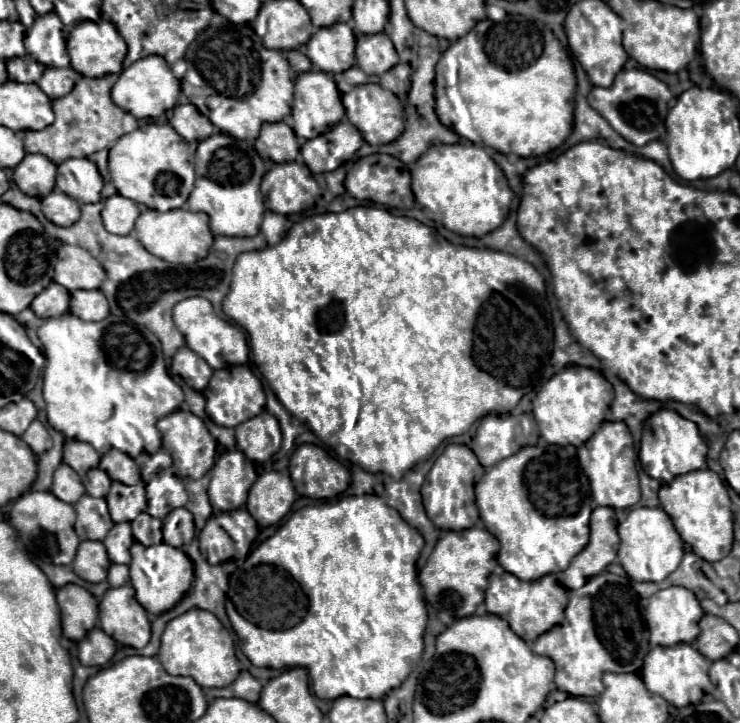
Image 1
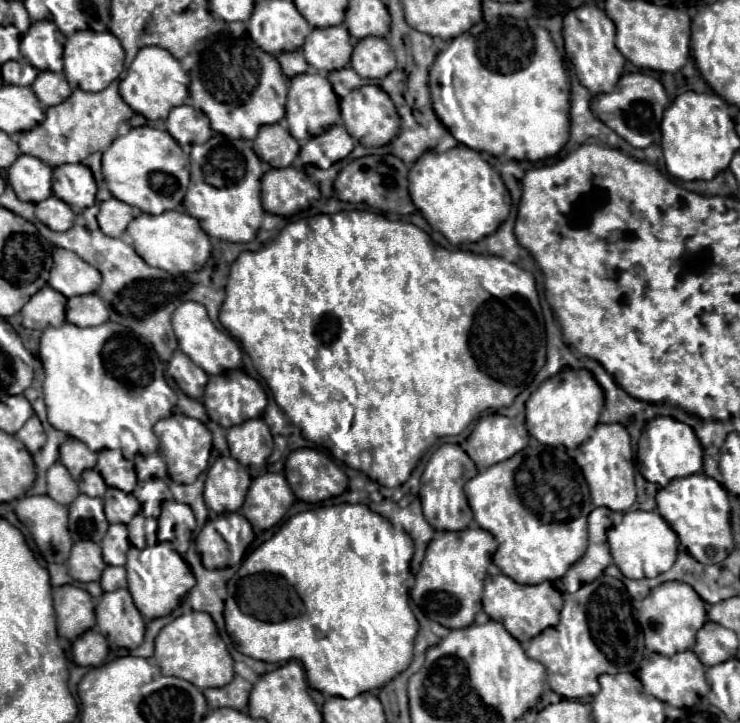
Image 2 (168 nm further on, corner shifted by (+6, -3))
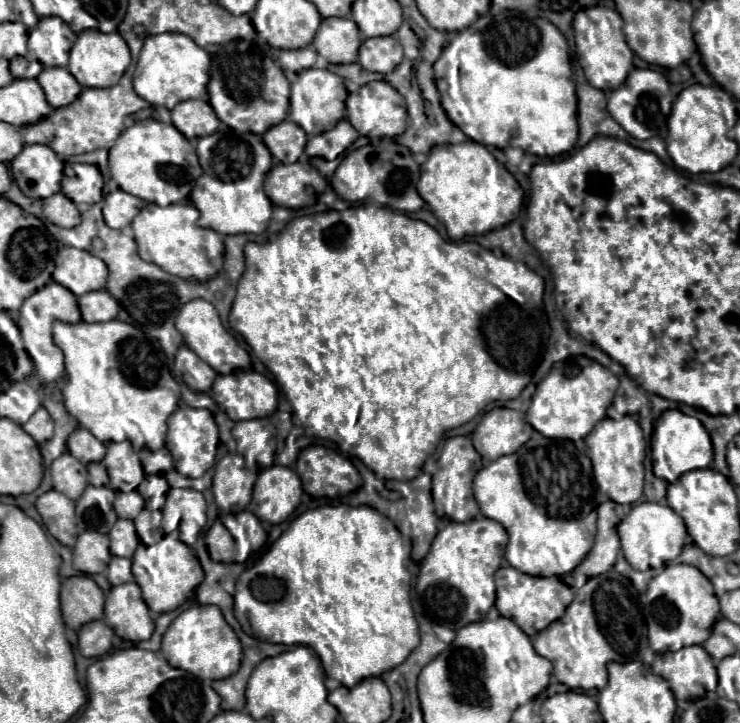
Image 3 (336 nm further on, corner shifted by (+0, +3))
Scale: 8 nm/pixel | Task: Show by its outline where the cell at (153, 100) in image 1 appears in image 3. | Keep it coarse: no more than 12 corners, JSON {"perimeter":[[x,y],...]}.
{"perimeter":[[178,32],[148,36],[134,90],[152,106],[204,98],[210,54]]}

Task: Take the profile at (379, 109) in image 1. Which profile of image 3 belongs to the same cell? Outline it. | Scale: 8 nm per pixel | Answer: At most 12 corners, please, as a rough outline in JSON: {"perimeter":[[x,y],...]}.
{"perimeter":[[376,80],[348,94],[348,122],[368,138],[406,130],[406,102]]}

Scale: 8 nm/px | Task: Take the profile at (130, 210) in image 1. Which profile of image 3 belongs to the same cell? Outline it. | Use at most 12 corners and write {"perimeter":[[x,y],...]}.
{"perimeter":[[124,190],[104,198],[104,220],[126,228],[144,202]]}

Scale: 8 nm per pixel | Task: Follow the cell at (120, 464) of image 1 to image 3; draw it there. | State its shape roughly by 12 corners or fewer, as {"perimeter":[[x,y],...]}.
{"perimeter":[[108,442],[110,486],[132,492],[144,470],[130,442]]}

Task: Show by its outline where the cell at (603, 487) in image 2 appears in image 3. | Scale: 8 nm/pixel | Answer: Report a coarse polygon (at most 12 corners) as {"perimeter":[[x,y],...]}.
{"perimeter":[[604,418],[586,436],[602,494],[642,498],[646,444],[634,418]]}

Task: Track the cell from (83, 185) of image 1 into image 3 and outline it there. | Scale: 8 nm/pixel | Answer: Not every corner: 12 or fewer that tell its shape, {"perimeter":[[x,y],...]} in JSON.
{"perimeter":[[66,164],[62,192],[74,204],[102,200],[92,164]]}

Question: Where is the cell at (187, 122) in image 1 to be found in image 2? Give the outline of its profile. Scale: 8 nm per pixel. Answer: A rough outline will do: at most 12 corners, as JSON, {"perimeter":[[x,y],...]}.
{"perimeter":[[192,106],[174,108],[166,130],[178,144],[204,144],[208,118]]}

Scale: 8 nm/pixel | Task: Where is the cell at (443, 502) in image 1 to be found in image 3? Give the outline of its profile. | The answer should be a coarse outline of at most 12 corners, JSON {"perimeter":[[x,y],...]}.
{"perimeter":[[470,436],[448,438],[432,476],[436,514],[480,516],[472,478],[482,468]]}

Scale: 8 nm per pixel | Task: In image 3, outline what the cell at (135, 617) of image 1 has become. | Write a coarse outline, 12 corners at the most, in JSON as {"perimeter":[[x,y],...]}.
{"perimeter":[[136,582],[112,586],[104,622],[124,640],[148,640],[154,618]]}

